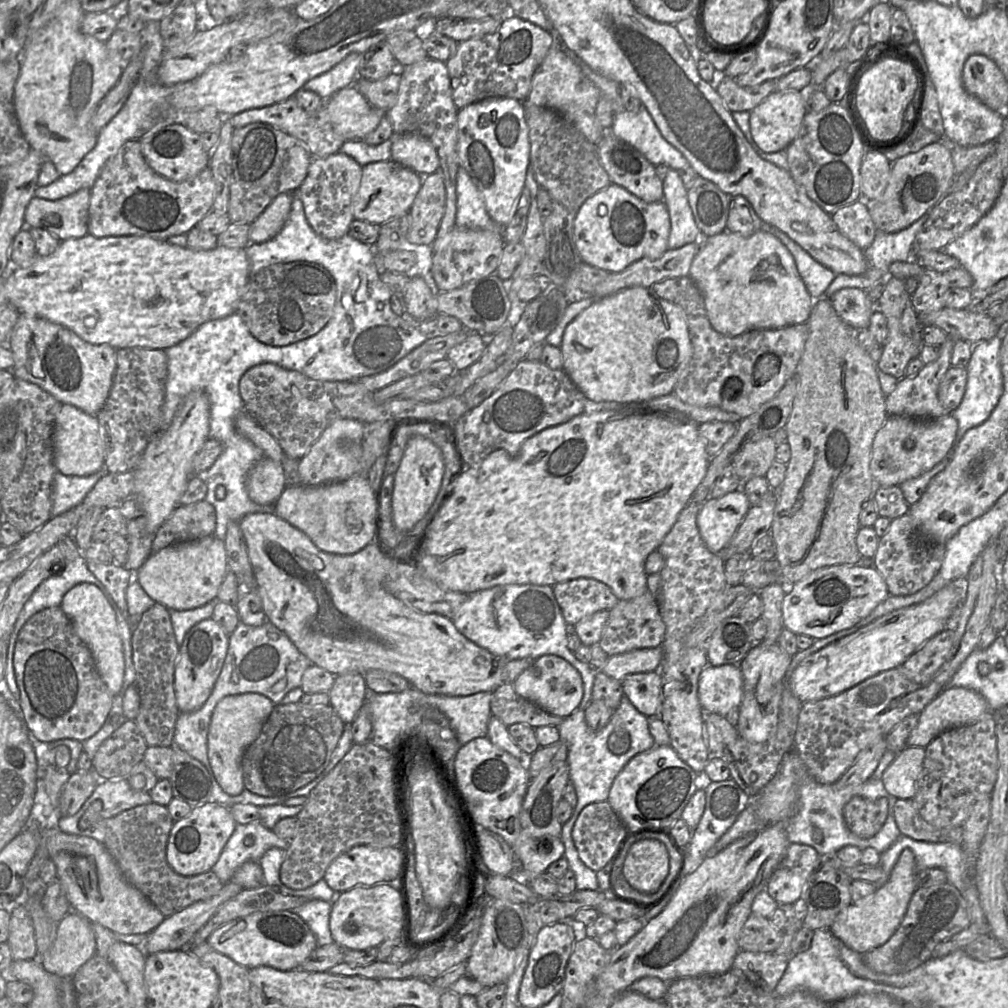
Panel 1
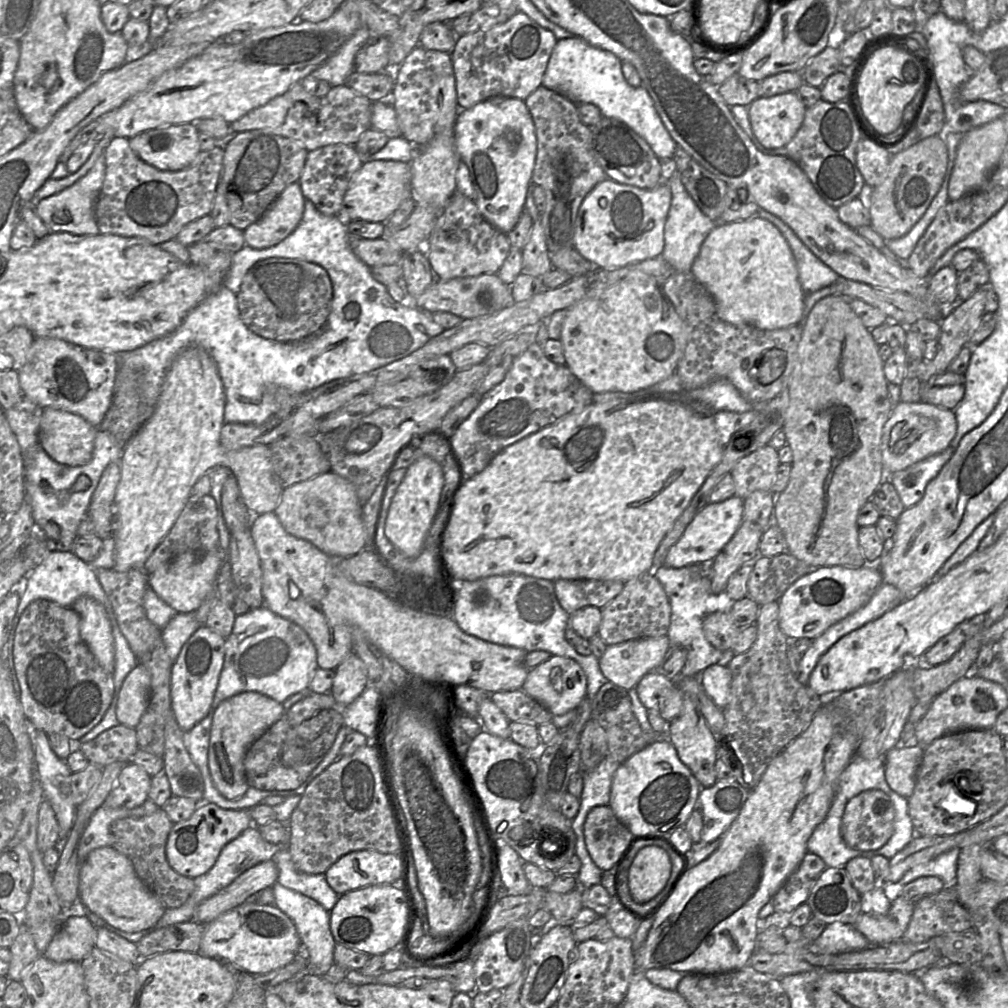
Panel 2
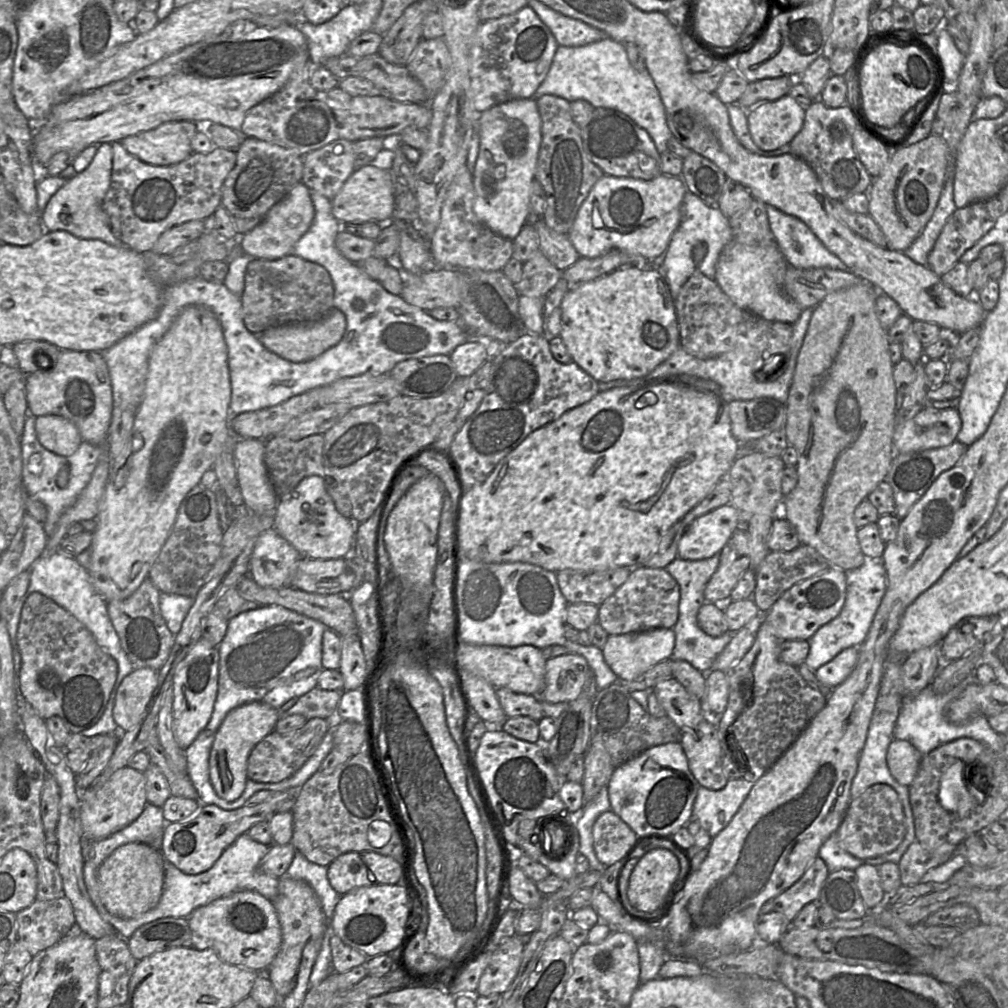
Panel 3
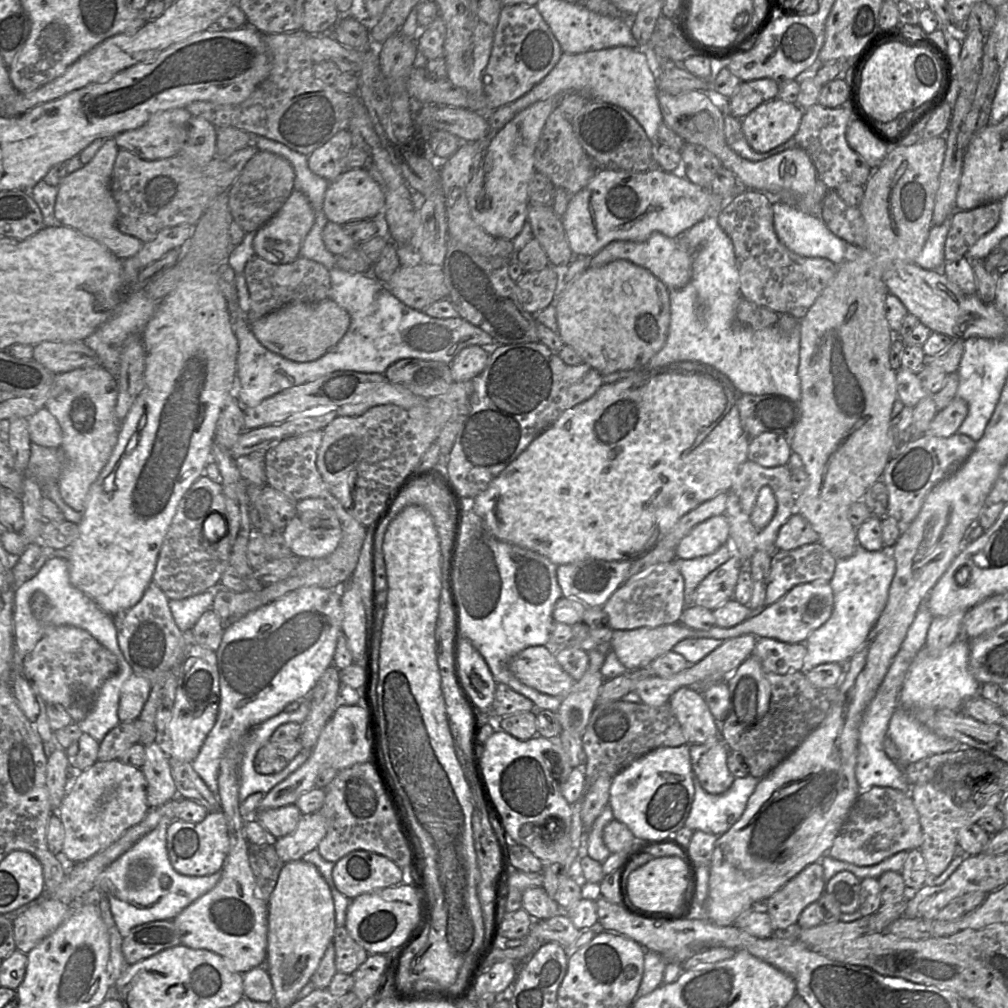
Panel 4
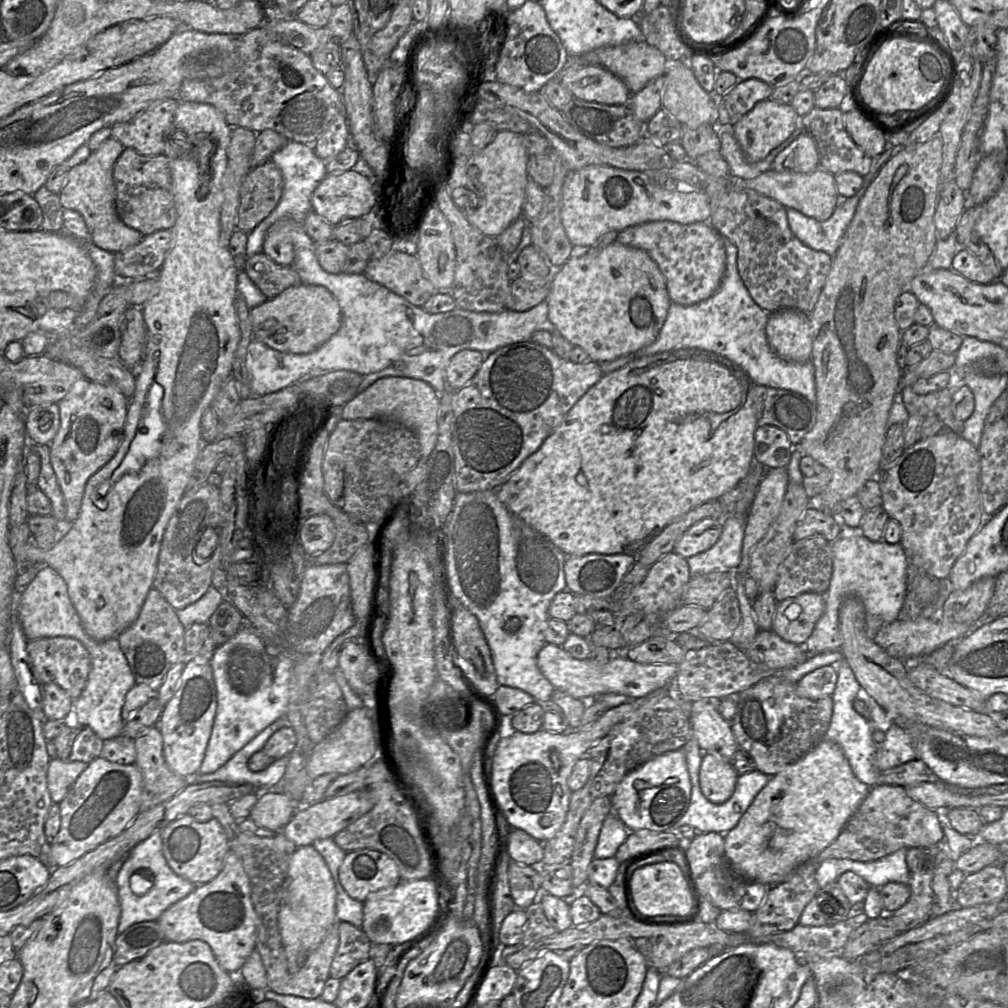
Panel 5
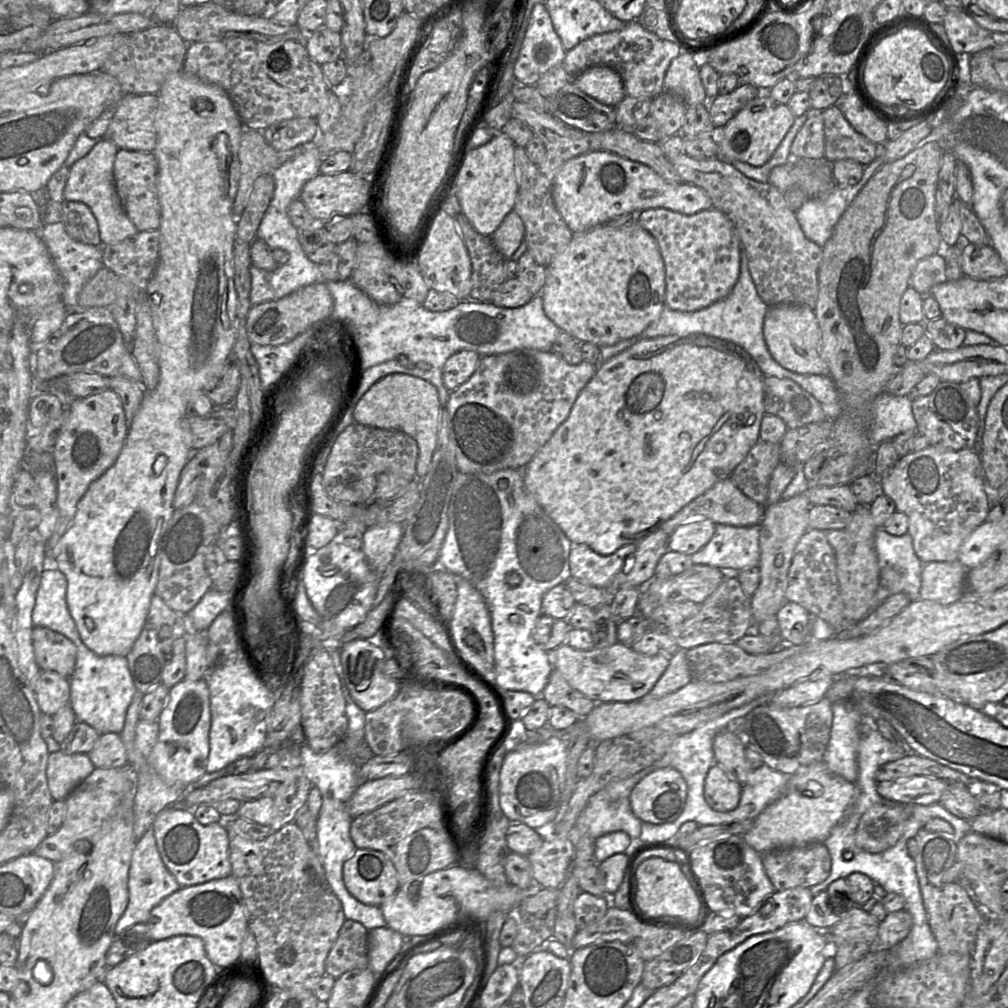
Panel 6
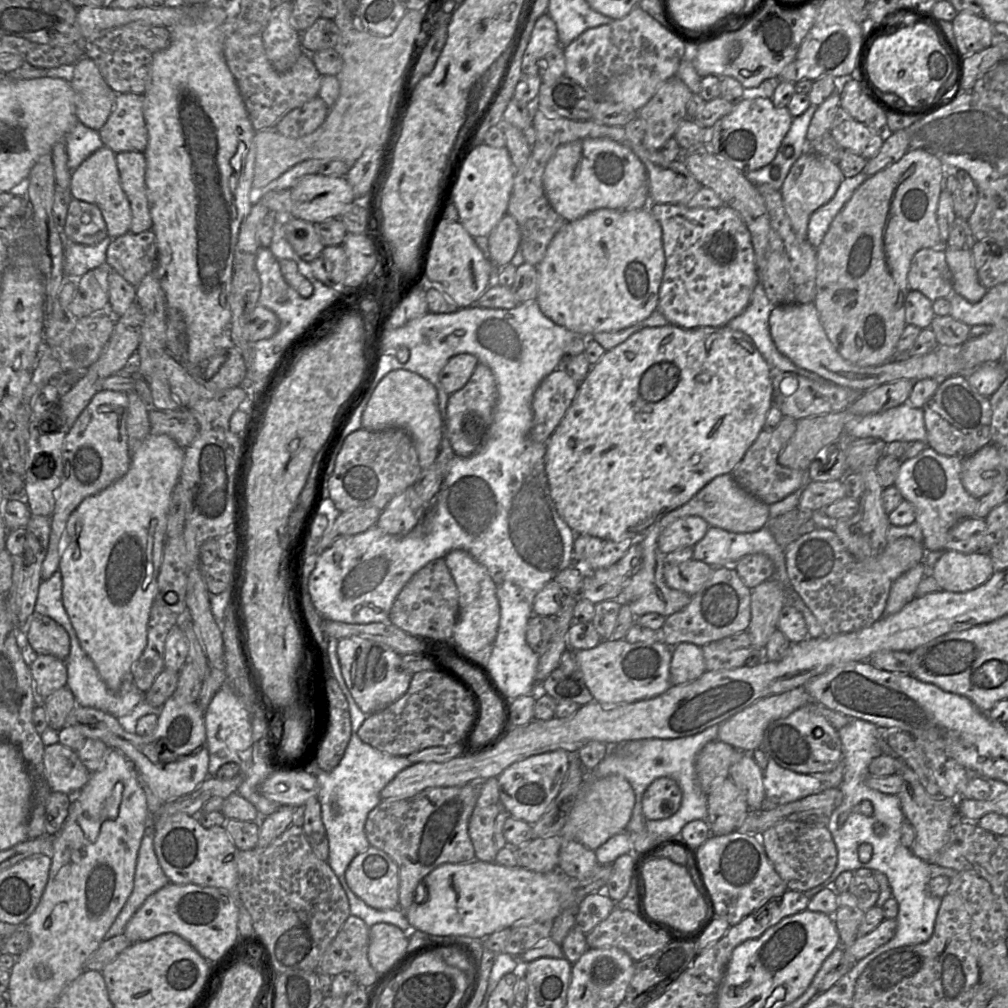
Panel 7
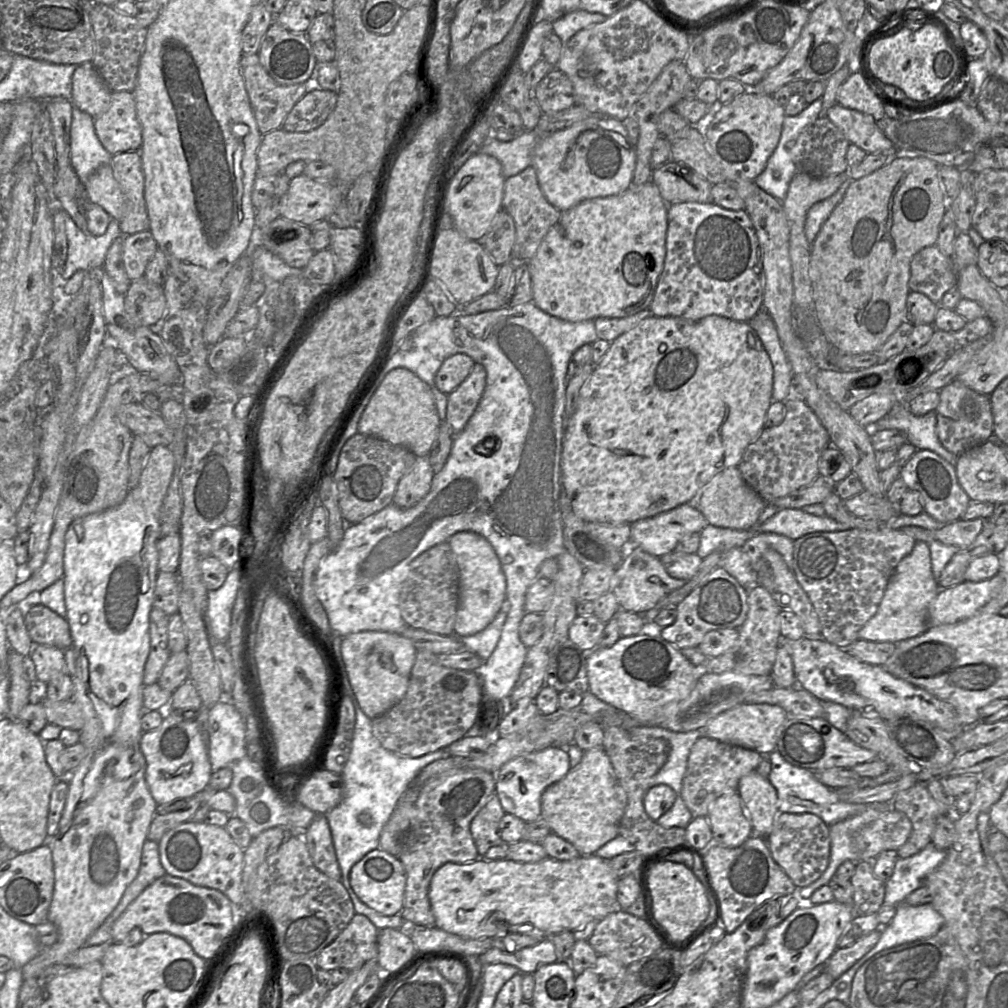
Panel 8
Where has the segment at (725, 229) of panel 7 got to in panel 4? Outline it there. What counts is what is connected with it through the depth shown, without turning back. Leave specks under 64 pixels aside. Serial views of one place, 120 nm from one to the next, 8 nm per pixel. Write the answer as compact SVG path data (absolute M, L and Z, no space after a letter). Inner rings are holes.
M654 232L642 242L612 241L590 258L589 267L596 268L604 266L615 260L628 260L638 266L650 271L669 290L685 287L691 279L692 259L684 246L677 238L669 238L659 232Z

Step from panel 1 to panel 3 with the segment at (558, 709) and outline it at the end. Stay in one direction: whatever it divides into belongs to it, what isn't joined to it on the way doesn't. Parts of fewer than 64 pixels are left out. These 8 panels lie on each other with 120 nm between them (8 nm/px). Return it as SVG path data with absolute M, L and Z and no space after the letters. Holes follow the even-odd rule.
M567 653L546 660L545 686L538 699L549 702L571 702L583 689L589 665L584 657Z

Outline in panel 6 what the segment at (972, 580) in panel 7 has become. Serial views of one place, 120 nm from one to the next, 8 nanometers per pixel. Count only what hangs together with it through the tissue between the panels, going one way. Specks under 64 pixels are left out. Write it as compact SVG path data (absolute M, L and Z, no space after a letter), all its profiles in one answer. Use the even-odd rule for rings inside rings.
M958 561L930 562L923 566L919 599L947 606L965 593L967 569Z

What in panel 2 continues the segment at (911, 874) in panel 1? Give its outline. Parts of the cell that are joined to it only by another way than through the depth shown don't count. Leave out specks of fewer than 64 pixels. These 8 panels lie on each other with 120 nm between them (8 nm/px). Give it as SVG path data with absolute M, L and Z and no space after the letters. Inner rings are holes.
M898 894L891 900L886 915L876 916L861 912L853 925L872 946L900 941L912 918L915 903L916 899Z

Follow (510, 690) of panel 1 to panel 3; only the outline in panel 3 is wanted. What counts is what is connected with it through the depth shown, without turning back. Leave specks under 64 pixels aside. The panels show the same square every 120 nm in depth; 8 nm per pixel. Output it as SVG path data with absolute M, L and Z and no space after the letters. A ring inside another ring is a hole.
M495 688L495 694L506 717L528 716L536 721L543 718L544 712L538 696Z

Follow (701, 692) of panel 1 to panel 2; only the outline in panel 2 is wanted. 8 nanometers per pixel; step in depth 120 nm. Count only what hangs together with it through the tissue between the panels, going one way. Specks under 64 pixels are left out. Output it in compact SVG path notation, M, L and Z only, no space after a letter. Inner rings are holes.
M725 663L713 664L700 675L700 682L707 695L720 709L730 702L732 674Z

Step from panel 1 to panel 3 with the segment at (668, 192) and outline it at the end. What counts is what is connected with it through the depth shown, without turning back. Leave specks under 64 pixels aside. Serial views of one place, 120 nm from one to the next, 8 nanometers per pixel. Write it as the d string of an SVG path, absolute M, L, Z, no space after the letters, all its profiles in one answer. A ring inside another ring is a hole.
M686 191L681 208L681 220L678 228L671 236L669 245L663 256L658 260L671 298L674 302L682 285L695 272L700 272L707 278L714 280L716 264L724 248L733 240L732 230L727 218L717 206L705 204L699 197ZM698 242L707 244L707 253L700 263L692 259L692 248Z

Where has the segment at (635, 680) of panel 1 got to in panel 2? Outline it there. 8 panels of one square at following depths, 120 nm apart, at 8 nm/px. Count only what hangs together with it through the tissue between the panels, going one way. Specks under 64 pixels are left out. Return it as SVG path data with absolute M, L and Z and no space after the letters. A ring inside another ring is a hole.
M652 671L643 676L635 688L641 703L648 710L656 710L668 723L679 716L683 699L675 680Z

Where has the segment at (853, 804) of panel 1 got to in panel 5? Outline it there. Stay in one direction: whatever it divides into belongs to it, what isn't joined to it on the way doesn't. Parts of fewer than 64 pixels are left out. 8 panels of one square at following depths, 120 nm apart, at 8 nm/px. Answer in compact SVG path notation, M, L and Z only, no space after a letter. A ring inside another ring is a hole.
M877 784L871 788L838 838L817 856L817 863L831 858L874 861L901 848L923 848L943 841L943 828L935 810L913 800L903 786Z

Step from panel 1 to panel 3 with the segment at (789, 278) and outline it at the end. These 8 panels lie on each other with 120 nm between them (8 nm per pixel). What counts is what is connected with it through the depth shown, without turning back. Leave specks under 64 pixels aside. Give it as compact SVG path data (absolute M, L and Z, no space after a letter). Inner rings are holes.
M732 240L716 264L714 281L739 308L767 321L793 324L801 314L800 307L783 291L787 265L777 244L753 247Z

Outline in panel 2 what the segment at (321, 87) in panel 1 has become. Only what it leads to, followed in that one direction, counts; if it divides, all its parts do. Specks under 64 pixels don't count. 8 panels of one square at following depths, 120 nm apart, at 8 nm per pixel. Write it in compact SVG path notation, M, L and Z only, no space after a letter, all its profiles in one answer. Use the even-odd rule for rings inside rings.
M366 26L360 27L325 63L311 75L326 81L332 88L345 85L349 76L354 72L354 62L358 51L370 37Z

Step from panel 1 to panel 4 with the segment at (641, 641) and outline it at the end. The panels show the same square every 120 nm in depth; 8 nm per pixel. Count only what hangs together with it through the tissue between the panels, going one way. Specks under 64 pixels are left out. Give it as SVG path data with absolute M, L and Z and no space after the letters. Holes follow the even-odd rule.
M672 561L657 564L637 579L624 582L610 596L602 609L607 614L613 630L631 630L680 622L685 607L684 579Z

